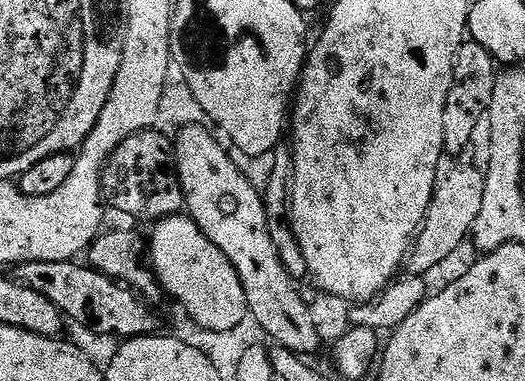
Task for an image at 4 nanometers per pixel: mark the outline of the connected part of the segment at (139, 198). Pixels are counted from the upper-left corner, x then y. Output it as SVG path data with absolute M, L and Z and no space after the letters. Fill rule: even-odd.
M158 128L143 129L140 133L129 135L109 155L103 164L103 195L108 206L119 213L128 213L131 217L144 217L147 221L158 223L165 217L182 214L185 209L183 188L179 178L179 168L175 165L175 147L170 136L159 133Z

